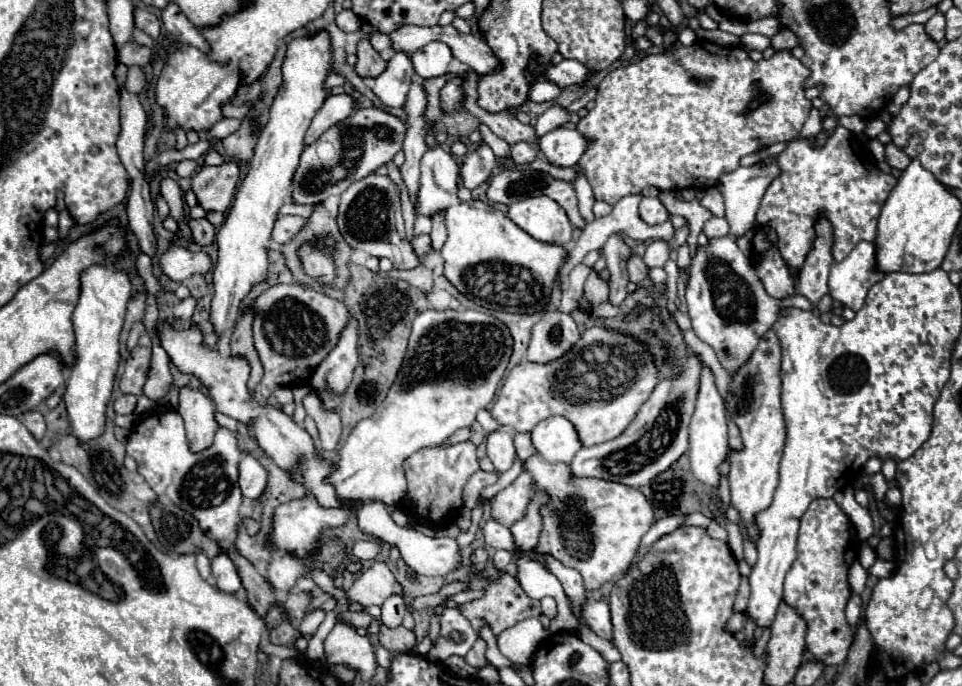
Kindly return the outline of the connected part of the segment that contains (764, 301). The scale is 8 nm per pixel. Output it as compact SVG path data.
M729 235L723 239L709 239L705 247L697 247L689 265L685 299L693 331L701 341L715 349L721 365L729 373L745 365L761 335L775 323L781 307L793 305L799 309L813 309L813 305L803 295L793 295L785 301L769 297L755 273L755 267Z

